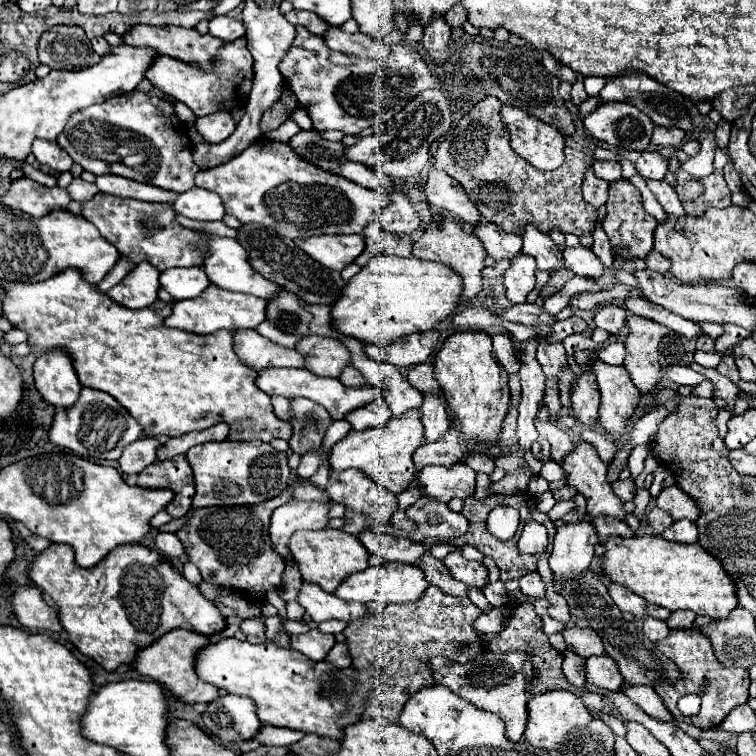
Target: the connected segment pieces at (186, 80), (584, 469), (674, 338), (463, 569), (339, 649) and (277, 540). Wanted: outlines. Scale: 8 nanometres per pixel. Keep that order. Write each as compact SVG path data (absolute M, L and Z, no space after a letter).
M240 38L230 44L224 44L218 50L212 72L206 72L196 64L186 64L170 56L160 56L148 68L146 78L166 94L174 96L178 102L186 104L196 116L206 116L214 112L232 112L234 108L244 106L246 104L244 100L248 100L248 94L252 90L252 80L254 80L254 60L250 50L246 48L246 38Z
M580 442L576 450L564 458L562 468L566 472L566 482L586 498L590 516L604 514L626 520L628 512L624 510L624 502L612 492L612 486L606 480L608 464L600 460L592 444Z
M634 314L628 316L628 328L630 334L626 338L626 358L624 358L624 368L628 370L632 384L640 390L640 394L650 394L658 390L658 384L664 380L662 370L666 366L678 364L684 356L684 344L680 334L668 330L666 326L660 326L658 322L648 322L646 318L638 318Z
M460 550L448 554L444 558L444 564L448 566L452 578L468 584L468 586L474 586L474 588L484 588L486 582L488 582L488 570L482 562L470 562L470 560L464 560Z
M336 644L324 660L330 662L332 666L336 666L336 668L350 668L350 664L352 664L352 658L350 658L346 644Z
M290 500L276 508L270 522L270 542L272 548L285 561L293 559L289 549L290 536L296 530L320 530L328 524L328 504L322 502L296 502Z

